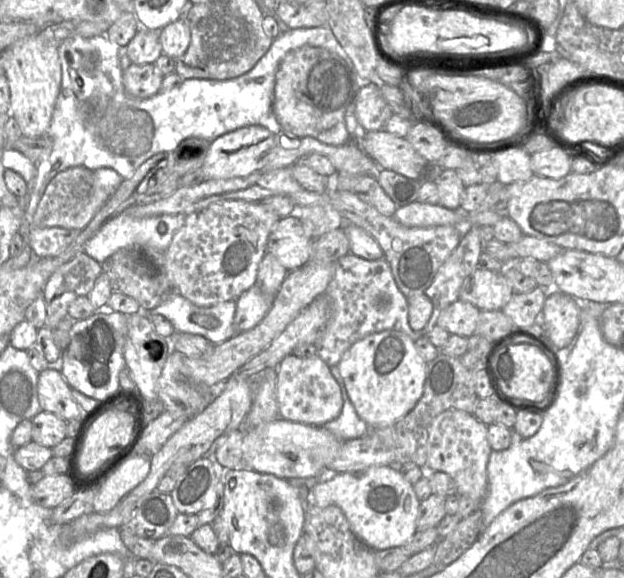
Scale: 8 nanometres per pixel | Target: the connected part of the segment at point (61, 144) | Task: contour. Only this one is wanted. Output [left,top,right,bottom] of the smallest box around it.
[25,25,350,225]

